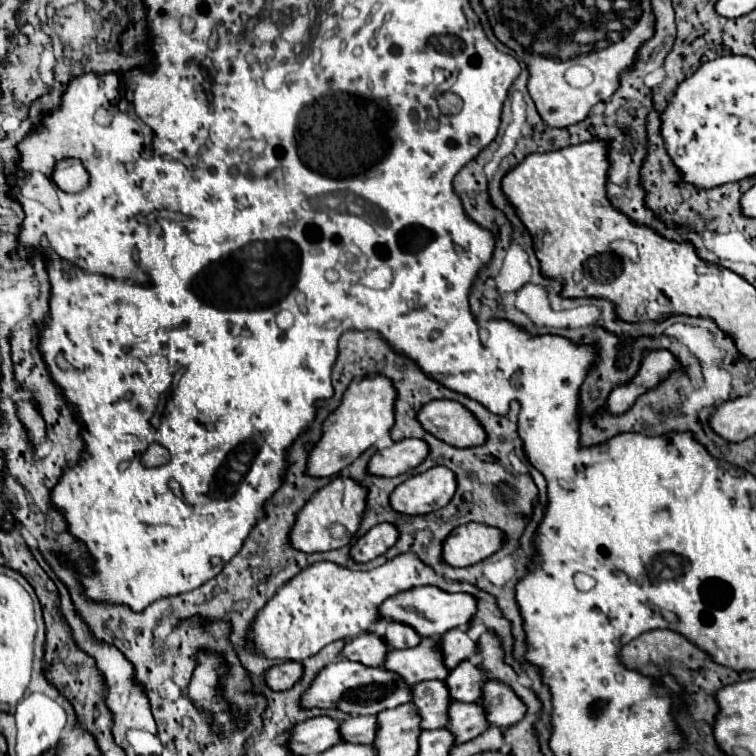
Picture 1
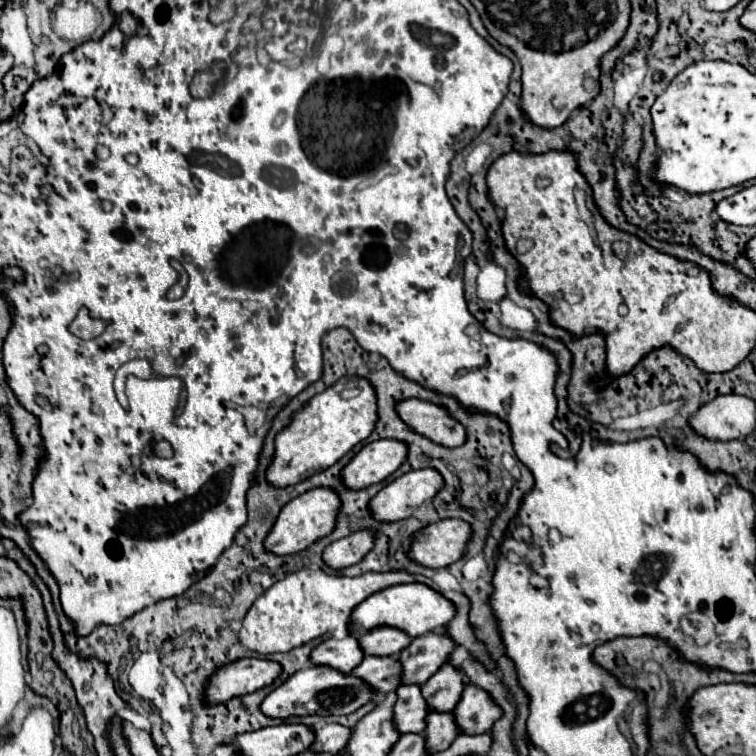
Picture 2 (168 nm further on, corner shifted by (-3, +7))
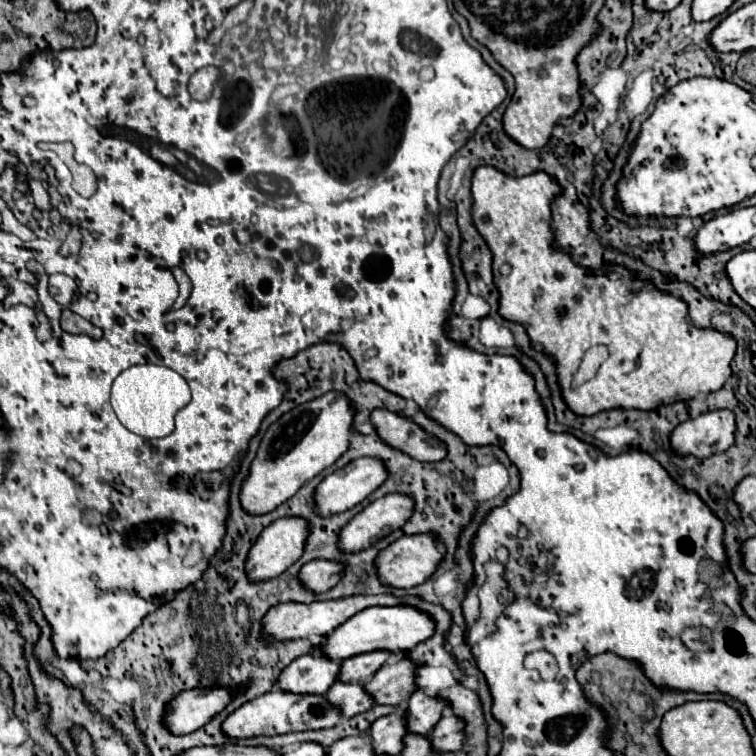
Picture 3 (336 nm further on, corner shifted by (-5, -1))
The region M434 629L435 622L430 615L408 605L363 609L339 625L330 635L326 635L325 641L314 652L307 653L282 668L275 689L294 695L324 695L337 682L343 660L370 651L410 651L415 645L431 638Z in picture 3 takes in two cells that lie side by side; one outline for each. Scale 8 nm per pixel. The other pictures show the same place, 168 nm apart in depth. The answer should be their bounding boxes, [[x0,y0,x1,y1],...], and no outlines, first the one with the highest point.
[[318,605,435,664],[275,649,341,695]]

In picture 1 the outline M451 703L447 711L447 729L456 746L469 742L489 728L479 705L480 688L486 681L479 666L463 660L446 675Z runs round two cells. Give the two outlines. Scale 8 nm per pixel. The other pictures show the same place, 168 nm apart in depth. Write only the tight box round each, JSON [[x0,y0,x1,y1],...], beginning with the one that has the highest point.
[[445,660,486,704],[447,701,489,746]]

